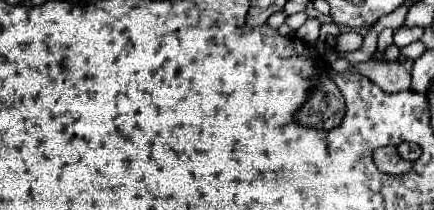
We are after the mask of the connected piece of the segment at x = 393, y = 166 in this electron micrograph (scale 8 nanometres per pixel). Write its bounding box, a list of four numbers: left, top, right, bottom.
[373,147,411,175]

